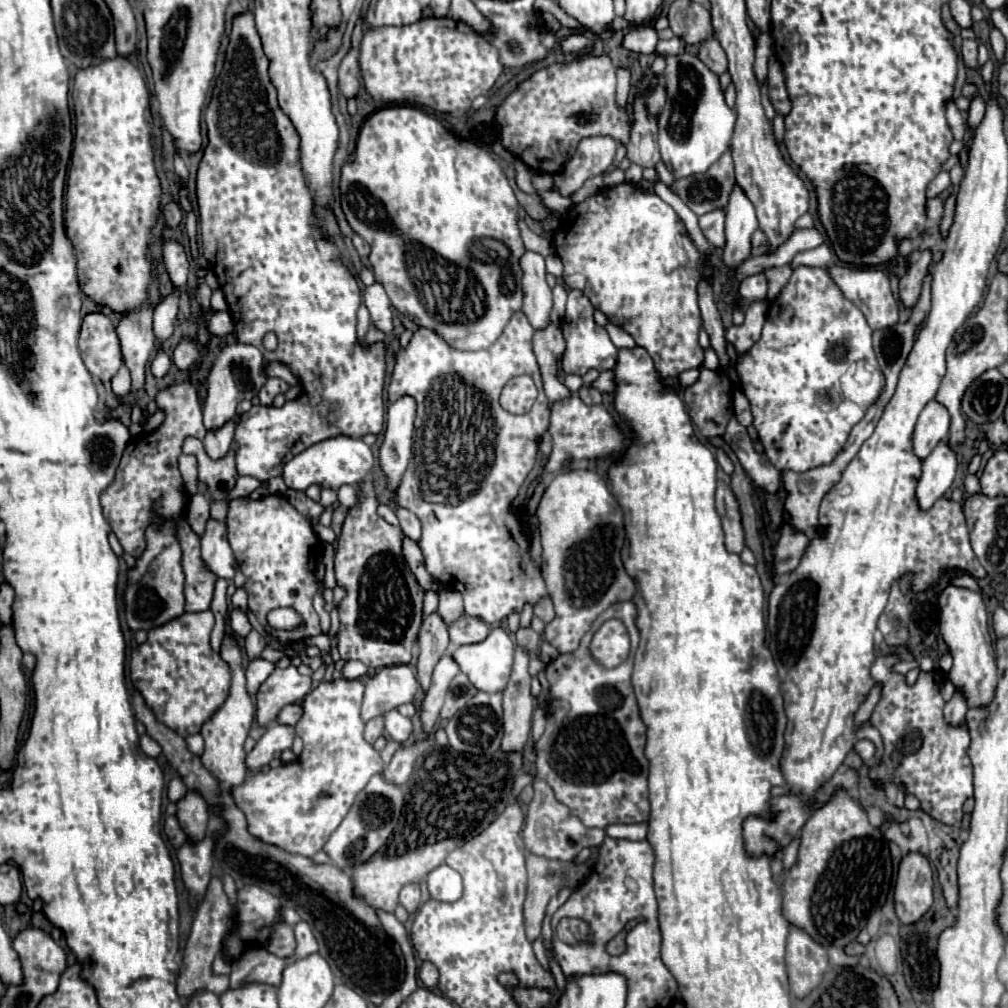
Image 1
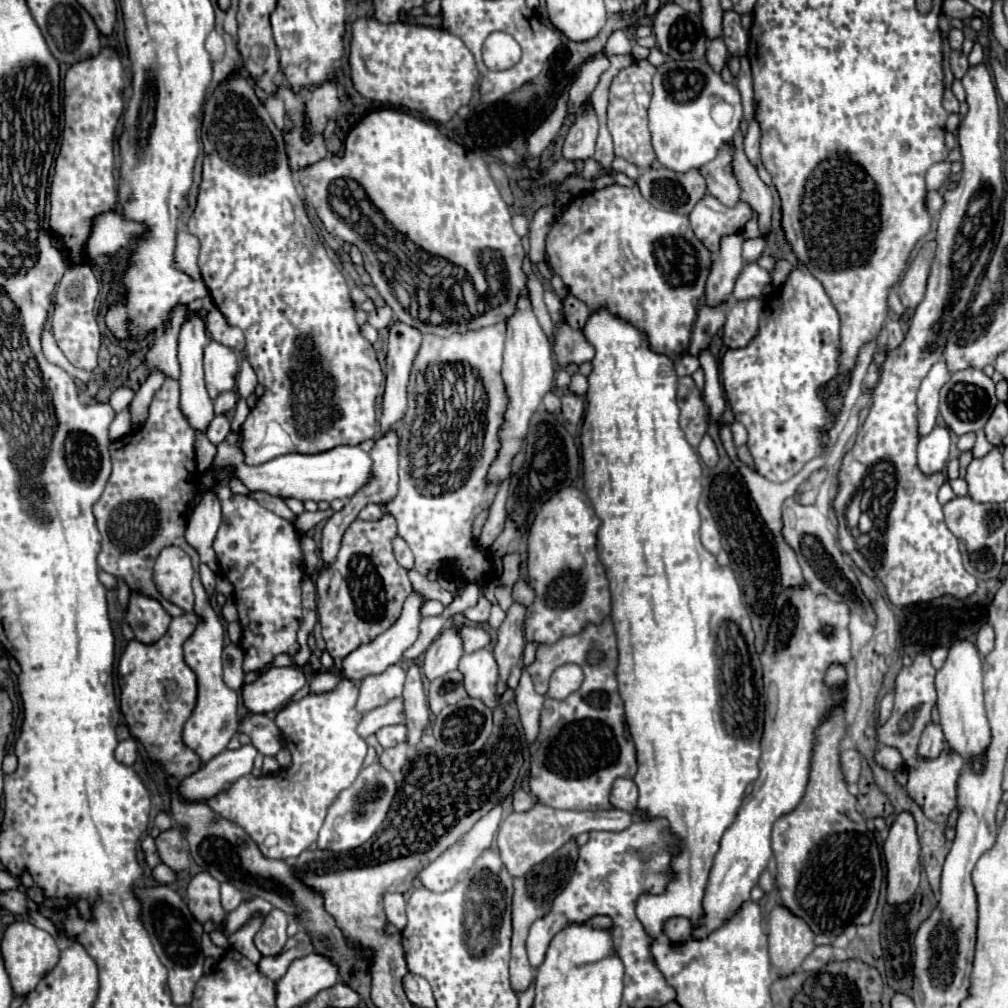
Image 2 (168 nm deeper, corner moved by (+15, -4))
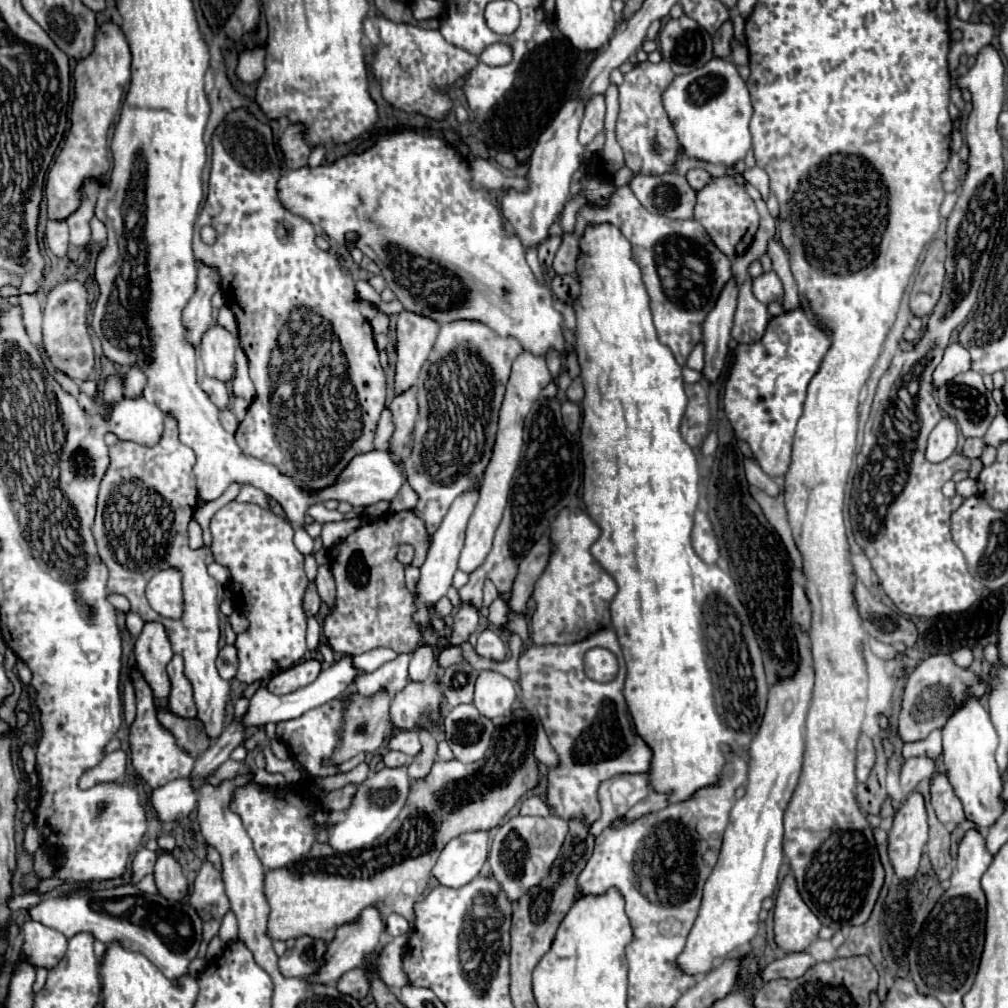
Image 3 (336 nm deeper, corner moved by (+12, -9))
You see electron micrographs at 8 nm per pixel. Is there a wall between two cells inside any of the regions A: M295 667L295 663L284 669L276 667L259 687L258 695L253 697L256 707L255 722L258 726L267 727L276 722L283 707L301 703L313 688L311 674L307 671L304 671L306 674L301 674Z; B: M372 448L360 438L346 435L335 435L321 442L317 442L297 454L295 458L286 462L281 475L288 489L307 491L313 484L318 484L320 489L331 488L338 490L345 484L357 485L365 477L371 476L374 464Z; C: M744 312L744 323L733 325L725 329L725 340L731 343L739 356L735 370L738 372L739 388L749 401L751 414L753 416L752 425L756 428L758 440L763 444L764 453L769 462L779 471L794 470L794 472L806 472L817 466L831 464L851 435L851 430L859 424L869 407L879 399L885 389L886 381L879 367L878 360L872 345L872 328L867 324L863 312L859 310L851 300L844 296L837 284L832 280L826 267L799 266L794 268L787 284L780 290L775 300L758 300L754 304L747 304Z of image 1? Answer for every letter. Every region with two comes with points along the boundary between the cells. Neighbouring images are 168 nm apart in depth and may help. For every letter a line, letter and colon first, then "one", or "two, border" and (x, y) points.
A: one
B: one
C: two, border (769, 301), (760, 335), (754, 344), (739, 357)

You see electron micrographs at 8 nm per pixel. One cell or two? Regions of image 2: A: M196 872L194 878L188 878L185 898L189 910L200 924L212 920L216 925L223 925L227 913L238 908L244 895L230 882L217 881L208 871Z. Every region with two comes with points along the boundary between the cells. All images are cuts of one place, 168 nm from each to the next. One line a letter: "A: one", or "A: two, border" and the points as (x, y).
A: two, border (222, 881), (220, 883), (220, 905), (226, 913)

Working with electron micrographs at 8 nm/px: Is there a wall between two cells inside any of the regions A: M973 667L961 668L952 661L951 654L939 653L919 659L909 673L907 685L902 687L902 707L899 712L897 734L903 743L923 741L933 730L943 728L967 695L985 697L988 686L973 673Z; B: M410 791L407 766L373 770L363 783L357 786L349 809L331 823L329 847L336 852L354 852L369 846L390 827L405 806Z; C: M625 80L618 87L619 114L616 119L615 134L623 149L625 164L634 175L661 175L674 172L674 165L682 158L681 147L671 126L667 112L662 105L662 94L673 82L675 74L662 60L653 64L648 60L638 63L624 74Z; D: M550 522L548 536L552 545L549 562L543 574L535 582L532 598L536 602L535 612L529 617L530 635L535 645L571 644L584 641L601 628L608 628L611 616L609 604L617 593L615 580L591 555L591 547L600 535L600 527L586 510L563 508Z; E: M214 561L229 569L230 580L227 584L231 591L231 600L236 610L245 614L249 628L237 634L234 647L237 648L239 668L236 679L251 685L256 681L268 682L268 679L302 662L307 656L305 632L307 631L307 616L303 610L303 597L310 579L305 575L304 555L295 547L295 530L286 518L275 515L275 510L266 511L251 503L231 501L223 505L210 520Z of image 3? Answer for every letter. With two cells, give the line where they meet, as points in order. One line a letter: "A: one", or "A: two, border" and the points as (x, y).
A: one
B: one
C: one
D: one
E: one

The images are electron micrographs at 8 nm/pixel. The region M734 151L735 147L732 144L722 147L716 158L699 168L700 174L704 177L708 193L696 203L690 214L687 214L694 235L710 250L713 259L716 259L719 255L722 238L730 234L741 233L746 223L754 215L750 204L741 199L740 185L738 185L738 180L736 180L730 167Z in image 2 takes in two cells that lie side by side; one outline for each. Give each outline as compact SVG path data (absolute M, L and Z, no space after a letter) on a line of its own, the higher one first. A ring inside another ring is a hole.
M732 144L722 147L716 158L699 168L708 193L726 206L735 206L741 200L740 185L730 167L734 151L735 147Z
M706 193L687 215L694 235L710 250L713 259L716 259L722 238L741 233L754 213L744 199L735 206L726 206L712 194Z

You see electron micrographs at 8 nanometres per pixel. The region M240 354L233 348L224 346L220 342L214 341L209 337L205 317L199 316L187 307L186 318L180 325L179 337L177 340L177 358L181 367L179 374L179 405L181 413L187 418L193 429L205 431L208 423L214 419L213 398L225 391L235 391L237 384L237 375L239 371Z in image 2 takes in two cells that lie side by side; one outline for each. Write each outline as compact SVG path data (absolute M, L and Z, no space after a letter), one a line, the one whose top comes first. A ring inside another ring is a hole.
M187 307L186 318L180 325L177 340L177 358L181 367L179 374L179 405L181 413L187 418L193 429L205 431L208 423L214 419L213 399L208 395L203 374L203 351L211 337L207 331L205 317L199 316Z
M210 339L203 351L203 374L210 398L225 391L235 391L240 354L233 348Z

